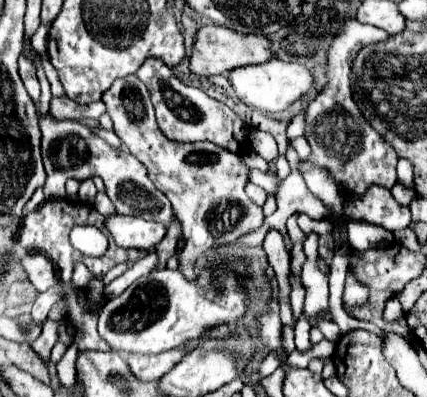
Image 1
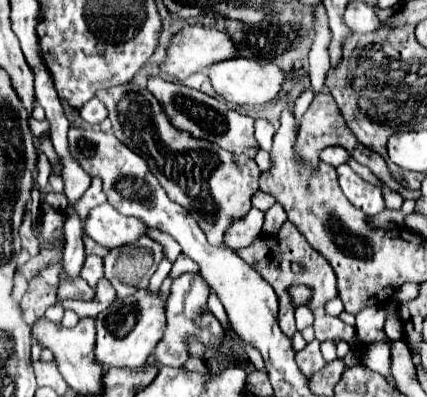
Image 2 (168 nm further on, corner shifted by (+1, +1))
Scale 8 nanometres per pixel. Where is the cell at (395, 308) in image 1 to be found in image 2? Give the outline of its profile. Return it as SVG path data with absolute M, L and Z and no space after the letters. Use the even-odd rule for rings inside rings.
M394 314L385 321L384 331L387 337L393 341L402 339L403 323L396 314Z

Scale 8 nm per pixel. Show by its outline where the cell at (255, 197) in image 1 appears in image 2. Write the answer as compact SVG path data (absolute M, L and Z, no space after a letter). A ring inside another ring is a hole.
M256 192L254 198L252 198L252 206L256 206L256 208L262 210L262 212L266 212L274 202L276 202L276 200L274 200L270 194L264 194L264 192Z

